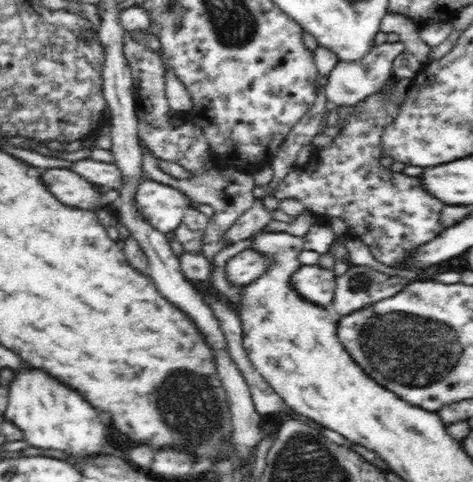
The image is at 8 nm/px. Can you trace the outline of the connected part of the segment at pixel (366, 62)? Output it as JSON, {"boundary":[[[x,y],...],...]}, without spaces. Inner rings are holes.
{"boundary":[[[401,41],[386,42],[369,49],[360,61],[338,61],[328,74],[327,84],[324,86],[327,99],[337,106],[353,106],[375,94],[393,78],[393,60],[404,50],[406,48]]]}

